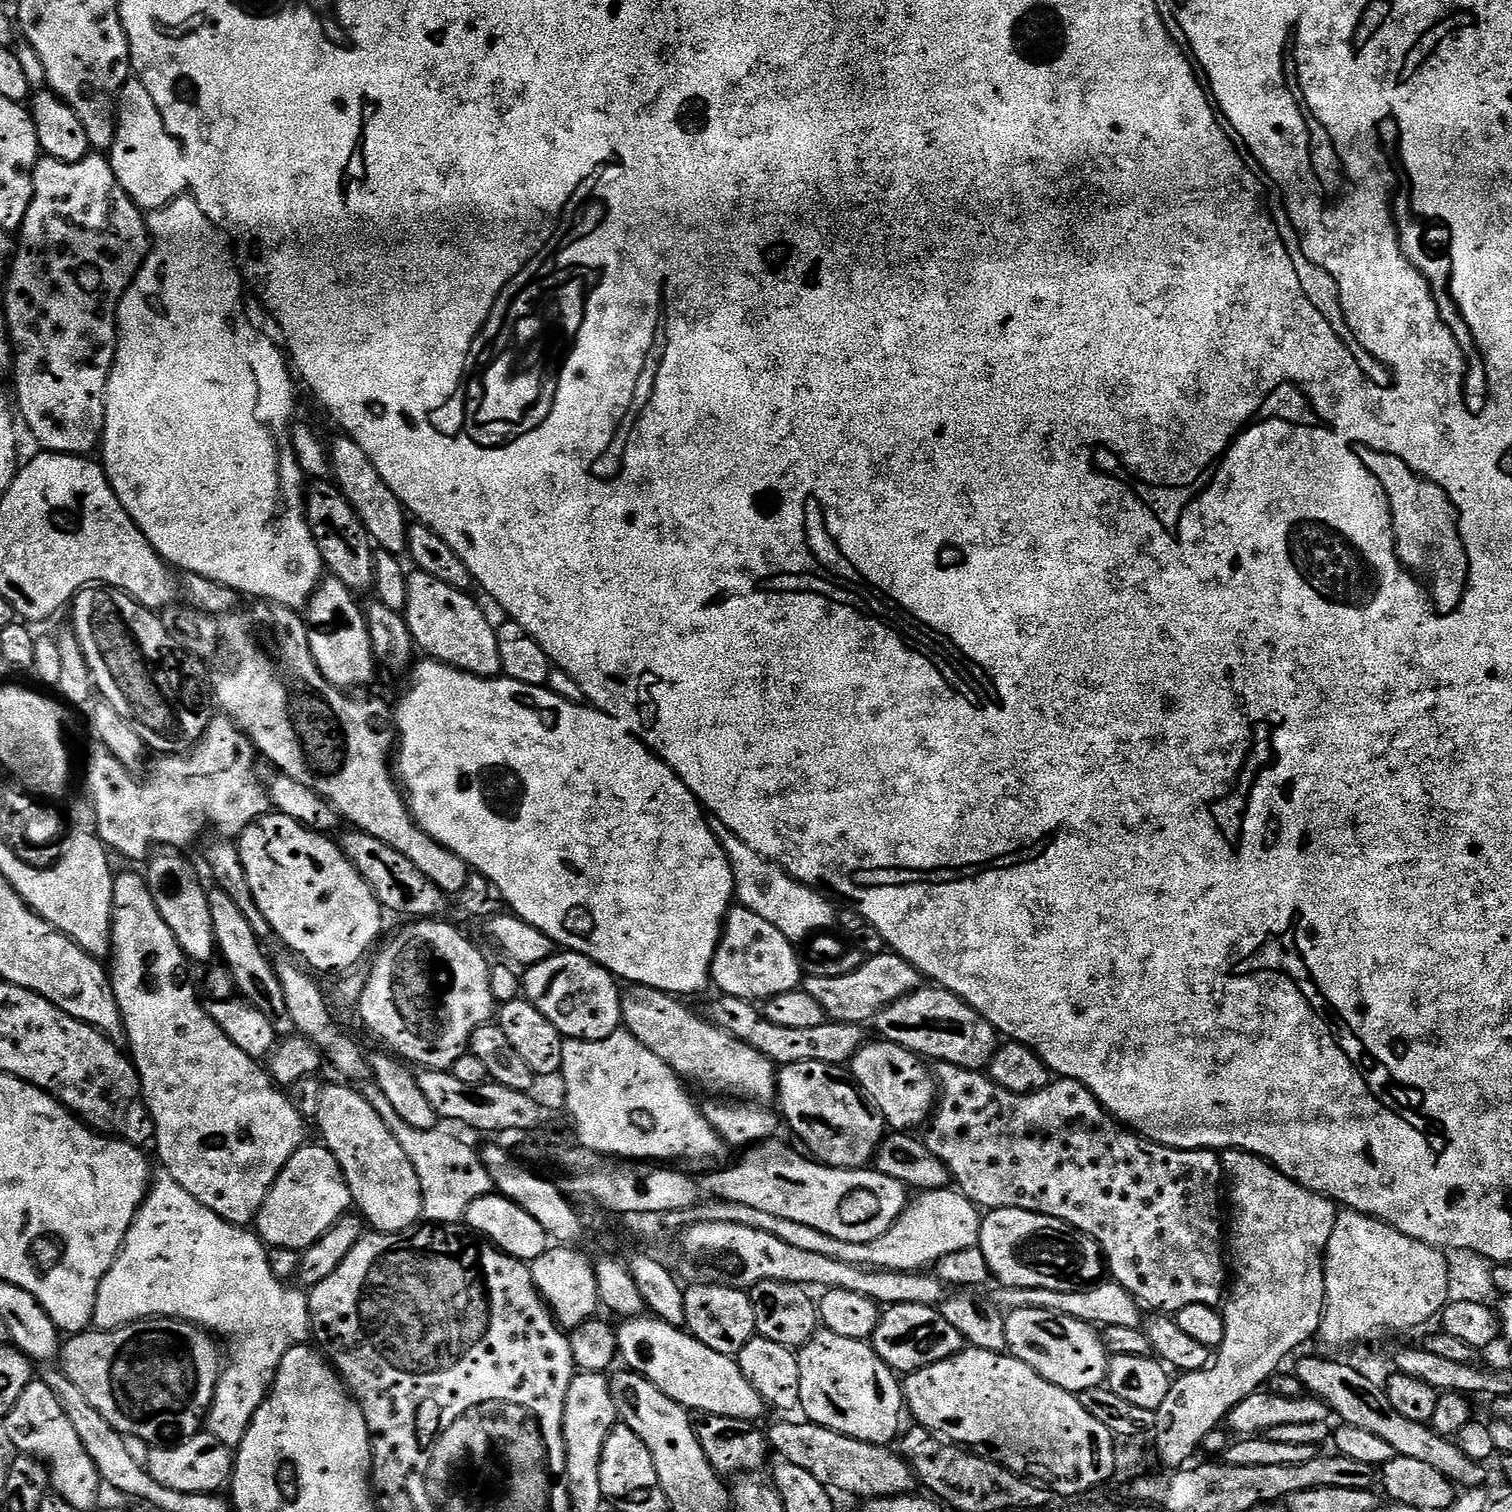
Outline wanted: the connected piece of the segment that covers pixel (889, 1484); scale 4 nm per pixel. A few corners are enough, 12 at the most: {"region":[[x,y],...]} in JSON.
{"region":[[780,1419],[771,1451],[861,1501],[907,1496],[899,1451]]}

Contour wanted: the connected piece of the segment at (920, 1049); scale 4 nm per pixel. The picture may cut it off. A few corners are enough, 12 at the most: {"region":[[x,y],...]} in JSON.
{"region":[[921,986],[878,1013],[891,1044],[987,1069],[996,1028],[965,1000]]}

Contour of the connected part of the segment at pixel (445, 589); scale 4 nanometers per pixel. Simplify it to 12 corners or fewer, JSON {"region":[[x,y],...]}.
{"region":[[419,570],[404,621],[417,649],[499,677],[496,628],[471,595]]}

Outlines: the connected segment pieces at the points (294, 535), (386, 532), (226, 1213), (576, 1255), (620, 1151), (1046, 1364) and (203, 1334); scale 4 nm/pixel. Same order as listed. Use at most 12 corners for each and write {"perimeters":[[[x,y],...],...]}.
{"perimeters":[[[191,195],[149,211],[108,485],[169,565],[303,609],[297,381]],[[340,434],[330,476],[368,535],[395,554],[408,546],[404,505],[366,450]],[[145,877],[110,975],[163,1171],[255,1221],[304,1116],[187,984]],[[576,1246],[531,1261],[534,1286],[565,1330],[597,1315],[593,1261]],[[627,1030],[565,1039],[579,1147],[716,1160],[681,1077]],[[1013,1308],[1007,1351],[1073,1394],[1105,1383],[1093,1325]],[[136,1320],[63,1341],[61,1372],[124,1437],[198,1435],[213,1333]]]}

